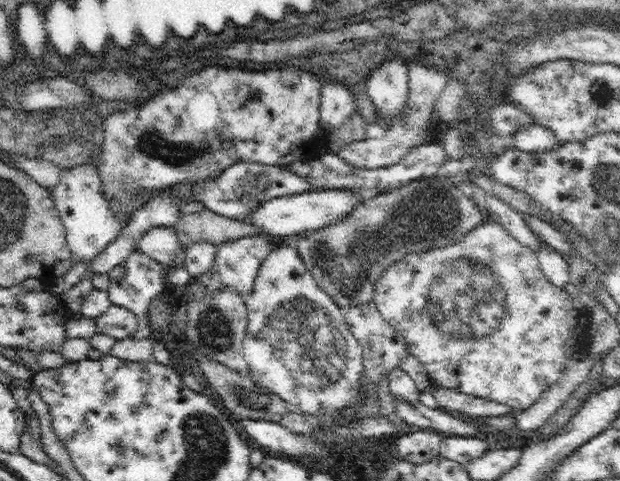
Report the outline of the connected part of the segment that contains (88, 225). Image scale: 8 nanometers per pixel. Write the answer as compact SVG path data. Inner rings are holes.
M79 165L64 169L60 181L51 189L54 205L66 227L66 241L75 262L91 262L111 243L117 240L128 222L112 211L111 201L104 196L103 183L98 169L92 165Z

